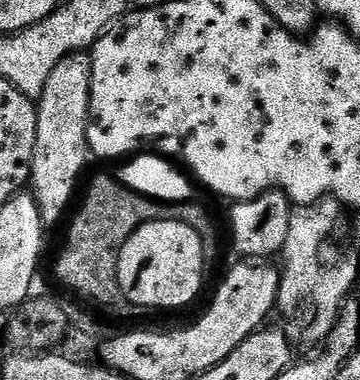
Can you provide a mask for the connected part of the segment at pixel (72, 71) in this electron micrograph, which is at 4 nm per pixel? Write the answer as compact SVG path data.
M83 50L68 54L60 61L60 66L52 70L44 90L37 97L38 125L36 126L36 146L34 161L30 167L32 195L38 204L43 225L54 224L66 212L78 175L86 168L88 145L86 131L90 117L90 83L92 82L92 58Z

